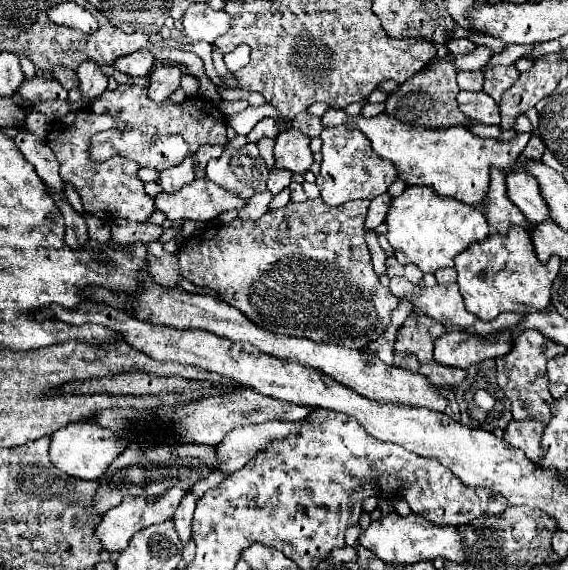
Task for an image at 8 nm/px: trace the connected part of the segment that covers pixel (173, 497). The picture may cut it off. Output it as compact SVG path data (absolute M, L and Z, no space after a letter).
M174 486L164 496L158 496L158 498L124 498L116 508L110 508L102 516L102 520L96 526L94 534L102 542L102 546L104 546L106 552L122 552L122 550L126 550L130 538L136 532L140 532L140 530L144 530L144 528L148 528L152 524L160 524L164 520L170 520L174 516L174 512L176 512L180 500L184 498L184 494L186 492L182 488Z

